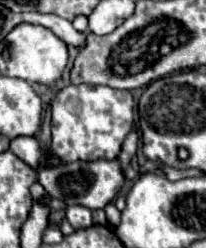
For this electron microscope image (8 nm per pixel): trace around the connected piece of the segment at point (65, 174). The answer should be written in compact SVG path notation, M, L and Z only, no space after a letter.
M94 160L94 162L72 162L62 168L42 168L38 172L38 182L46 188L52 198L64 200L68 206L82 204L90 210L104 208L112 202L124 186L124 172L120 160Z

